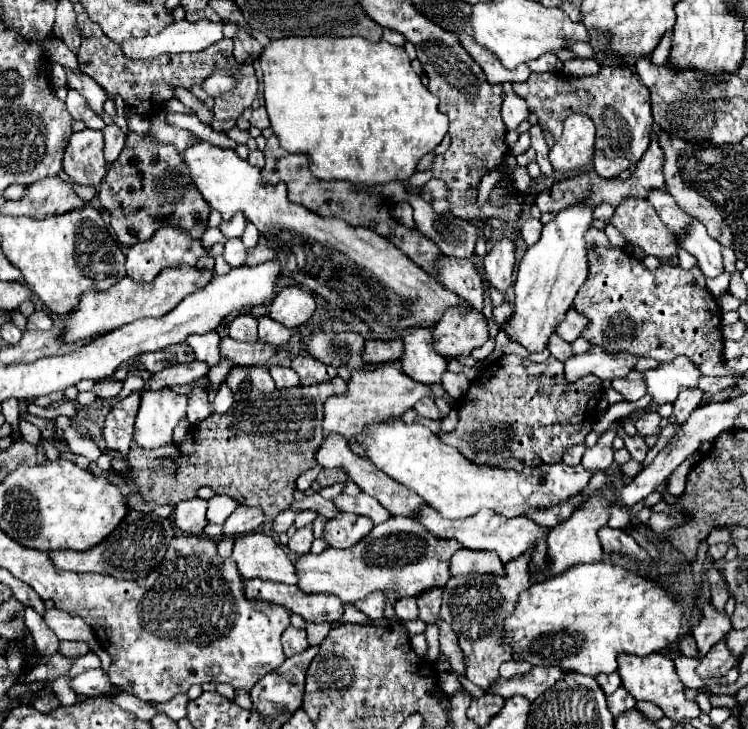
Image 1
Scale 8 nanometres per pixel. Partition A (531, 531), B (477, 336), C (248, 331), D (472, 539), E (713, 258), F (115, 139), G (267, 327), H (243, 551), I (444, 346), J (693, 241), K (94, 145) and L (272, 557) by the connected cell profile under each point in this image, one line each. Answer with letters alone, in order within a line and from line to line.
A D
B I
C
E J
F
G
H L
K

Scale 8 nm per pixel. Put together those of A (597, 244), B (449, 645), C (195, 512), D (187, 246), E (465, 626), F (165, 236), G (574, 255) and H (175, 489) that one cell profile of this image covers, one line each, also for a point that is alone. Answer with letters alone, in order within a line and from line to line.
A
B
C
D F
E
G
H

